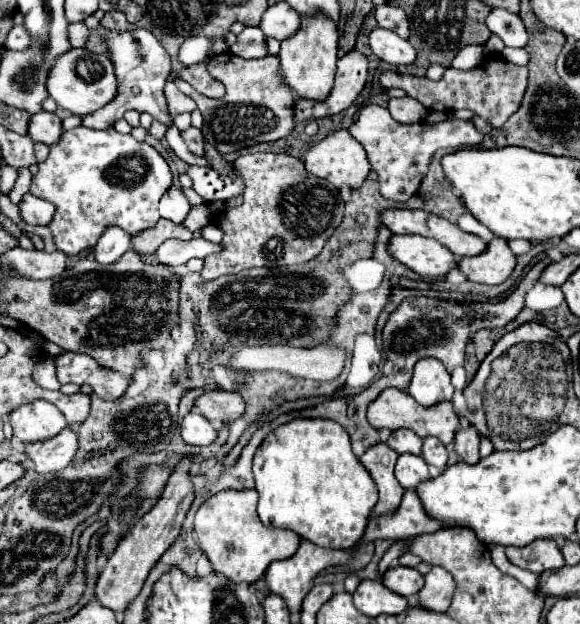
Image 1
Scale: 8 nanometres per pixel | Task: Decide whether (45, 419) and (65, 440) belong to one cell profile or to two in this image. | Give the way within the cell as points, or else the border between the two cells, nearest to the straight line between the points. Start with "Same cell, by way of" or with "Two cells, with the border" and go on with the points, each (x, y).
Two cells, with the border (23, 445), (30, 444), (31, 442), (48, 440), (49, 438), (55, 437), (57, 434), (59, 434), (61, 430), (64, 430), (66, 427), (68, 427)

